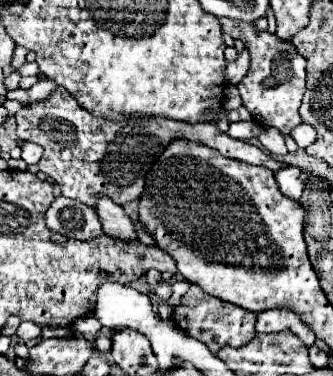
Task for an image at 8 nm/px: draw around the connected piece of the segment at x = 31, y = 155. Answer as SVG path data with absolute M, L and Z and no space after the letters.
M23 143L21 145L23 153L21 153L21 159L27 163L27 165L33 165L33 163L39 163L41 155L43 155L43 149L35 143Z

